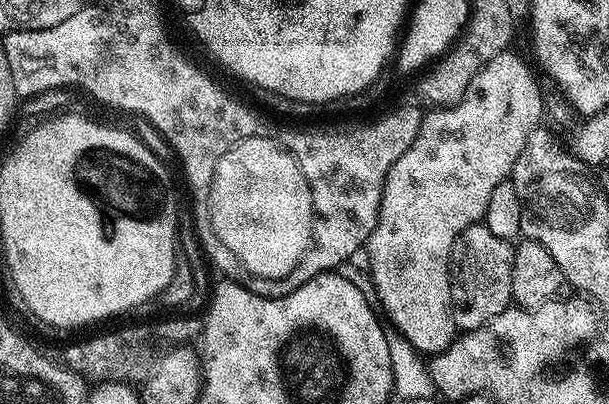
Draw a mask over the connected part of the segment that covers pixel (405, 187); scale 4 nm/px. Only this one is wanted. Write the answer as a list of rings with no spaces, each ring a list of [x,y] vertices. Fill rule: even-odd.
[[[512,49],[506,50],[498,57],[494,57],[486,66],[480,68],[480,71],[474,77],[474,81],[470,81],[468,92],[462,97],[462,101],[458,101],[453,107],[429,110],[429,115],[427,112],[420,120],[418,137],[414,137],[410,149],[406,149],[406,153],[388,170],[388,176],[384,182],[384,192],[382,193],[382,201],[380,202],[380,221],[377,223],[376,228],[373,229],[372,235],[368,238],[366,244],[368,267],[372,270],[372,283],[376,286],[374,295],[375,298],[382,301],[387,322],[391,324],[391,326],[396,327],[397,330],[404,335],[406,341],[424,357],[431,357],[443,353],[450,344],[452,344],[453,339],[455,339],[458,334],[456,323],[452,320],[452,312],[454,310],[454,302],[452,303],[454,279],[450,274],[450,260],[453,258],[454,248],[457,246],[460,234],[462,234],[471,223],[479,223],[483,220],[484,214],[486,213],[486,201],[490,201],[490,193],[494,193],[494,189],[497,185],[505,182],[505,180],[511,176],[514,161],[518,157],[518,153],[522,153],[522,149],[526,145],[526,137],[530,137],[530,133],[535,127],[541,126],[543,119],[540,118],[545,118],[546,115],[545,96],[540,96],[540,87],[536,84],[536,79],[532,76],[531,69],[528,68],[514,52],[515,50]],[[487,151],[488,167],[480,167],[479,159],[482,158]]]

